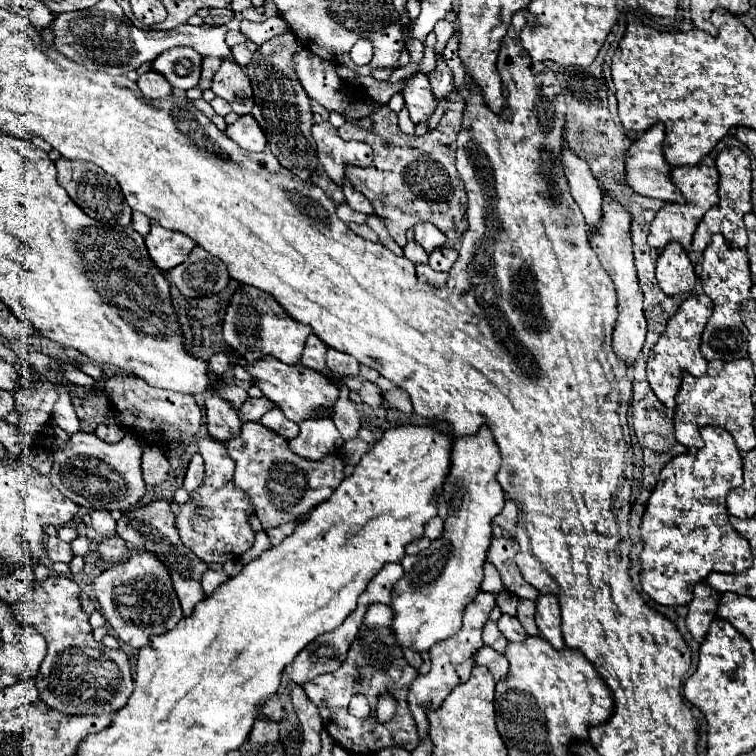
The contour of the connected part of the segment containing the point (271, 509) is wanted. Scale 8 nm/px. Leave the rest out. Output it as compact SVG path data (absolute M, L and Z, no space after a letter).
M245 422L241 426L241 434L231 438L231 442L225 446L237 464L233 484L251 498L255 514L261 520L265 532L275 526L299 520L319 502L327 500L345 478L345 460L339 454L329 454L321 460L301 458L289 450L287 438L281 438L281 434L276 434L259 422Z

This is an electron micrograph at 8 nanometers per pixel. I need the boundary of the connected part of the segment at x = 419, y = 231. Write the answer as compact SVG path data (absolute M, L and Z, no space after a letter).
M419 222L415 224L413 230L415 230L415 242L419 242L425 248L425 252L433 252L437 246L445 246L447 242L445 234L429 222Z

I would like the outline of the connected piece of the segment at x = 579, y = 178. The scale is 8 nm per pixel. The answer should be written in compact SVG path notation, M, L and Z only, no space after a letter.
M563 144L563 166L565 166L565 176L571 186L571 194L575 202L579 204L585 222L591 230L595 230L601 224L601 206L603 206L603 190L595 176L591 174L589 166L585 160L575 156L567 144Z

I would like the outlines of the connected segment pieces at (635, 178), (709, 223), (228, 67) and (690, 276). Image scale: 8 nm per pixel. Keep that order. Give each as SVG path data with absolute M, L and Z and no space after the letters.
M655 124L649 130L645 130L643 136L631 144L631 148L625 154L625 180L641 196L681 204L681 202L685 202L685 198L681 196L681 192L677 190L677 186L669 178L671 168L663 158L663 138L665 138L665 128L661 124Z
M739 148L733 150L723 150L717 160L715 166L719 170L719 204L713 206L703 220L697 226L697 232L693 236L693 252L703 252L707 248L707 244L711 242L713 234L723 234L725 240L733 246L733 248L745 248L747 246L747 232L743 226L743 214L751 212L751 168L749 168L749 158L745 152L737 152Z
M225 58L221 62L221 68L213 76L211 90L215 96L225 98L235 114L251 114L253 108L253 88L249 82L249 76L243 72L243 68L235 62L235 58Z
M677 242L665 246L657 260L657 282L669 296L691 292L695 286L695 270L687 252Z

